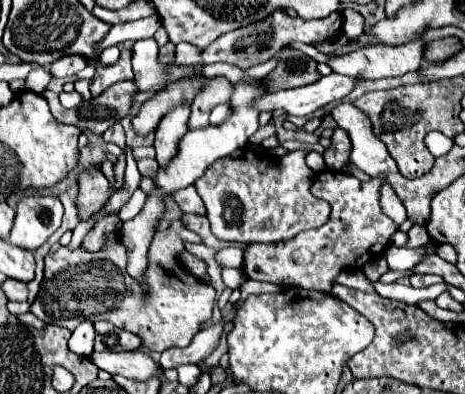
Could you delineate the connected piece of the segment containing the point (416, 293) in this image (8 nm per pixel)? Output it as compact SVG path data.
M374 283L376 287L376 293L382 295L382 297L394 297L402 303L414 303L418 305L418 301L434 301L442 291L446 291L446 283L440 283L440 285L432 285L432 287L426 287L426 289L414 289L414 287L406 287L406 285L400 285L400 283Z

